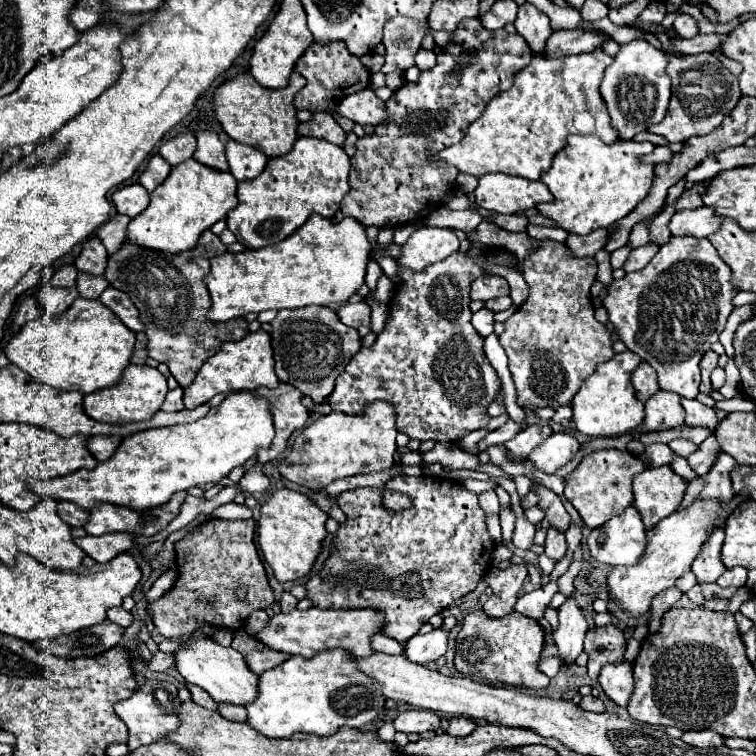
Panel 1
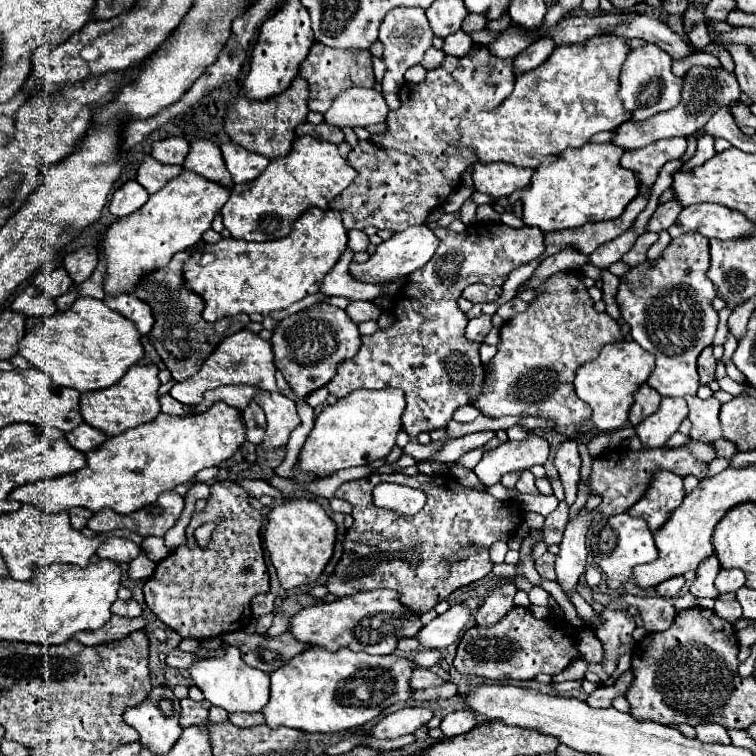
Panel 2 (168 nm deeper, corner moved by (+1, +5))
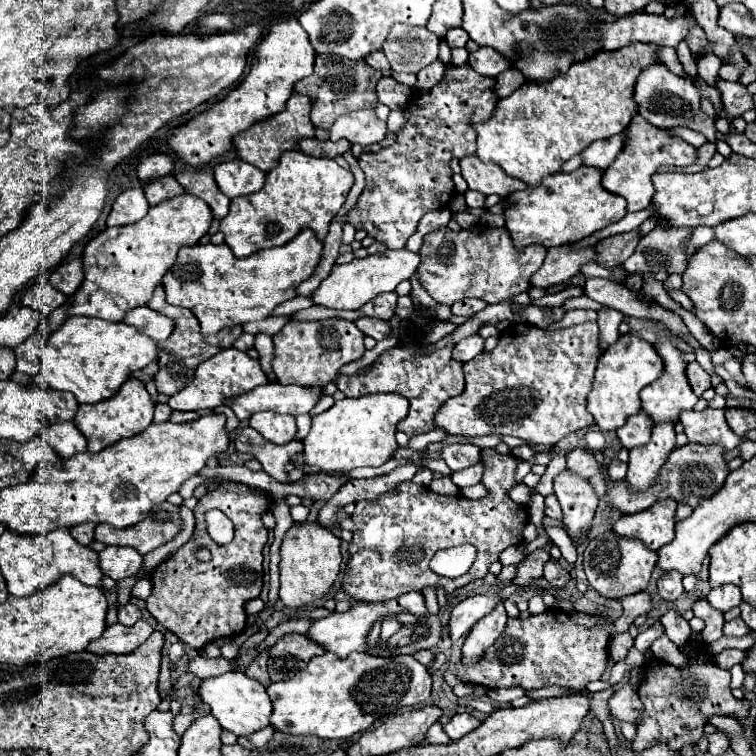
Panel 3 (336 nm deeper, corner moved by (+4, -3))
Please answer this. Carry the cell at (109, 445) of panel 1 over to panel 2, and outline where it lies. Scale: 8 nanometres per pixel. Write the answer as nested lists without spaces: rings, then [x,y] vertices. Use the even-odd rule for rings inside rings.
[[[82,424],[82,426],[66,432],[66,440],[76,450],[90,452],[90,450],[96,450],[106,440],[106,434],[96,430],[96,428],[92,428],[92,426],[88,426],[88,424]]]

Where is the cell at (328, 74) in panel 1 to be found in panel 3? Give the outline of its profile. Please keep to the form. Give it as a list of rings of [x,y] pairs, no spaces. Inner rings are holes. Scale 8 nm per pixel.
[[[325,56],[315,58],[315,72],[295,84],[297,94],[305,94],[311,98],[311,122],[319,128],[329,130],[331,124],[335,122],[337,116],[347,114],[351,110],[359,110],[363,106],[373,106],[377,104],[375,96],[375,86],[381,78],[381,72],[371,68],[367,62],[347,62],[347,60],[331,60]],[[337,88],[347,88],[347,90],[337,90]]]

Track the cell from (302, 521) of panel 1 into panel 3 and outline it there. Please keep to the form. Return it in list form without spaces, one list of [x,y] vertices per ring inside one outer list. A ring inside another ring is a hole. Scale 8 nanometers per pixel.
[[[297,522],[293,524],[281,542],[281,564],[279,564],[279,574],[281,574],[281,588],[279,588],[279,598],[285,606],[291,608],[301,608],[307,606],[315,600],[319,600],[323,594],[329,592],[333,586],[339,568],[341,568],[341,552],[339,552],[341,540],[327,528],[323,528],[317,522]]]

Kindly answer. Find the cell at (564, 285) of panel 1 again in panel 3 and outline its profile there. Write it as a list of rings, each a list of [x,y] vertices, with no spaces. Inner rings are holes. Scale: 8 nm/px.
[[[597,322],[577,324],[577,328],[561,328],[555,332],[545,332],[531,324],[511,324],[507,332],[499,336],[499,344],[491,354],[479,354],[475,360],[463,364],[465,392],[459,394],[459,398],[449,398],[443,404],[443,410],[439,410],[435,418],[437,426],[449,434],[511,434],[527,440],[529,444],[555,446],[567,434],[593,426],[593,416],[585,410],[585,398],[591,390],[599,356]]]

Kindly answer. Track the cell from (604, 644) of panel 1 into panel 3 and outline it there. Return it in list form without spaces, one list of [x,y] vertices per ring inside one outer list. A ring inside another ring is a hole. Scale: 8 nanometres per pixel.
[[[549,560],[549,562],[545,564],[545,574],[543,574],[543,578],[545,578],[551,586],[555,586],[555,588],[563,588],[563,586],[571,580],[569,572],[567,572],[559,562],[555,562],[555,560]]]

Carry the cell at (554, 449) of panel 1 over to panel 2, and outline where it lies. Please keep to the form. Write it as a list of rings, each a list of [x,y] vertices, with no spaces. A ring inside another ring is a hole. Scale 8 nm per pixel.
[[[566,440],[560,444],[556,456],[554,456],[554,466],[564,482],[566,490],[566,504],[572,506],[576,500],[576,486],[580,480],[580,452],[578,444],[574,440]]]

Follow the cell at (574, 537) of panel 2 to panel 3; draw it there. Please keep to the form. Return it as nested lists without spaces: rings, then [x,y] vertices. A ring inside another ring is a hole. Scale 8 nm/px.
[[[565,470],[555,478],[555,496],[563,508],[563,524],[569,538],[577,540],[589,532],[599,502],[589,482]]]

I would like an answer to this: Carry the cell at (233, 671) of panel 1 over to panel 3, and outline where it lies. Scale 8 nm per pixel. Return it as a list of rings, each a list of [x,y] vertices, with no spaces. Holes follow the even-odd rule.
[[[225,672],[221,676],[201,680],[199,698],[209,704],[211,714],[219,720],[219,724],[237,736],[247,736],[263,726],[269,726],[271,700],[265,692],[265,686],[255,678],[249,678],[245,672]]]

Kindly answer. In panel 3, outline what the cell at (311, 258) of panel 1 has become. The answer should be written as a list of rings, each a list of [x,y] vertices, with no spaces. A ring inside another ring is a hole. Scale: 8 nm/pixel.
[[[309,228],[301,230],[291,242],[287,242],[281,248],[261,250],[261,252],[255,252],[247,258],[235,258],[227,244],[219,244],[219,246],[197,244],[191,248],[183,248],[179,252],[177,262],[163,276],[163,286],[165,286],[165,294],[167,294],[169,304],[189,308],[197,316],[203,334],[217,334],[223,328],[231,328],[235,324],[245,324],[245,322],[263,320],[263,318],[271,316],[271,312],[279,304],[297,296],[297,292],[295,292],[297,286],[315,272],[321,256],[323,256],[323,242],[317,240],[315,232]]]

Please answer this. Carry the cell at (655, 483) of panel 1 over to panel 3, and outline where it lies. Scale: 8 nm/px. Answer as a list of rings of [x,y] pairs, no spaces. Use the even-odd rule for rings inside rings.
[[[665,498],[643,512],[621,516],[613,524],[613,530],[621,536],[643,540],[649,550],[659,550],[663,544],[673,540],[675,510],[677,502],[673,498]]]

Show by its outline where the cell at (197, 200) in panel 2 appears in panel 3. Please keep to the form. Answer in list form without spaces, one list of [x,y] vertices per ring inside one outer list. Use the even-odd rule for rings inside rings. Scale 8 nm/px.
[[[185,192],[177,198],[151,206],[149,214],[135,224],[105,228],[85,246],[85,280],[77,294],[71,296],[69,316],[81,314],[121,322],[127,310],[151,300],[155,286],[175,264],[179,250],[195,246],[199,238],[209,232],[211,222],[213,214],[211,208],[207,208],[207,202]]]

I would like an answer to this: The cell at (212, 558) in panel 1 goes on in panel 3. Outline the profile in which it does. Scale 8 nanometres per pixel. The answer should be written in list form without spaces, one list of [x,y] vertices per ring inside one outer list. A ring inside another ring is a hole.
[[[227,482],[221,484],[217,490],[207,492],[195,506],[195,534],[193,538],[183,544],[175,554],[171,554],[165,562],[161,562],[151,572],[153,590],[149,594],[147,610],[151,616],[169,632],[173,632],[183,644],[201,650],[209,642],[219,638],[231,638],[245,630],[247,614],[245,604],[261,594],[263,586],[263,546],[267,544],[267,528],[261,522],[261,514],[269,510],[269,500],[251,492],[245,484]],[[211,508],[221,510],[235,526],[235,538],[219,546],[211,540],[205,530],[203,514]],[[205,546],[211,550],[209,562],[195,560],[195,548]]]

